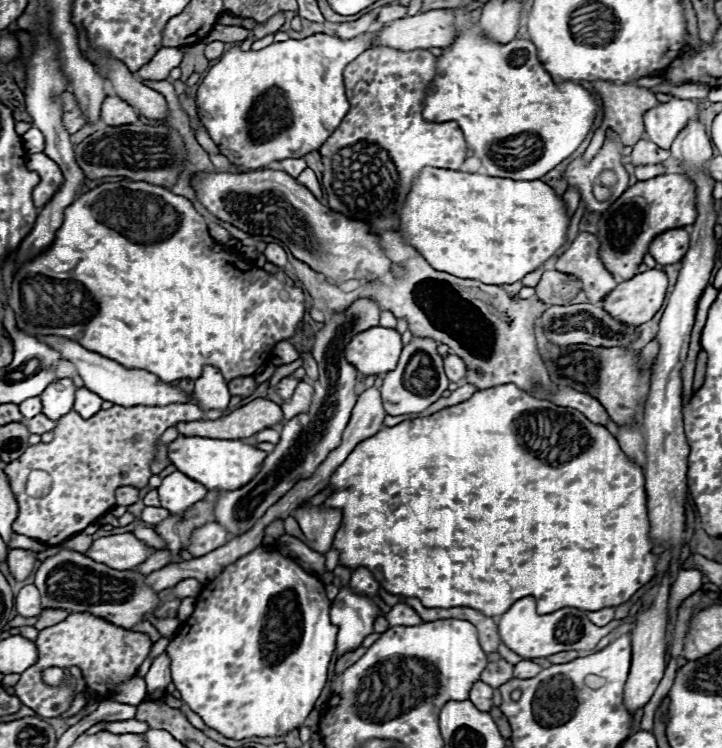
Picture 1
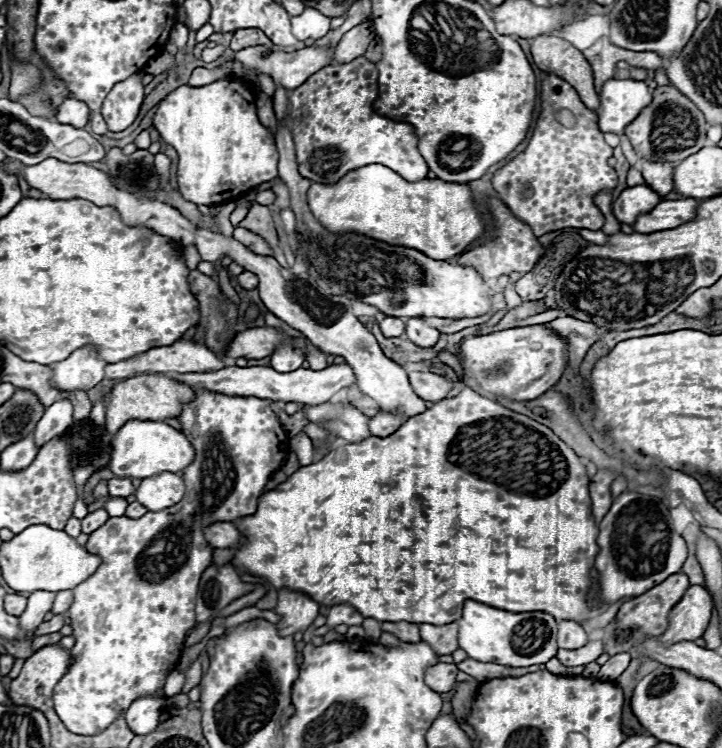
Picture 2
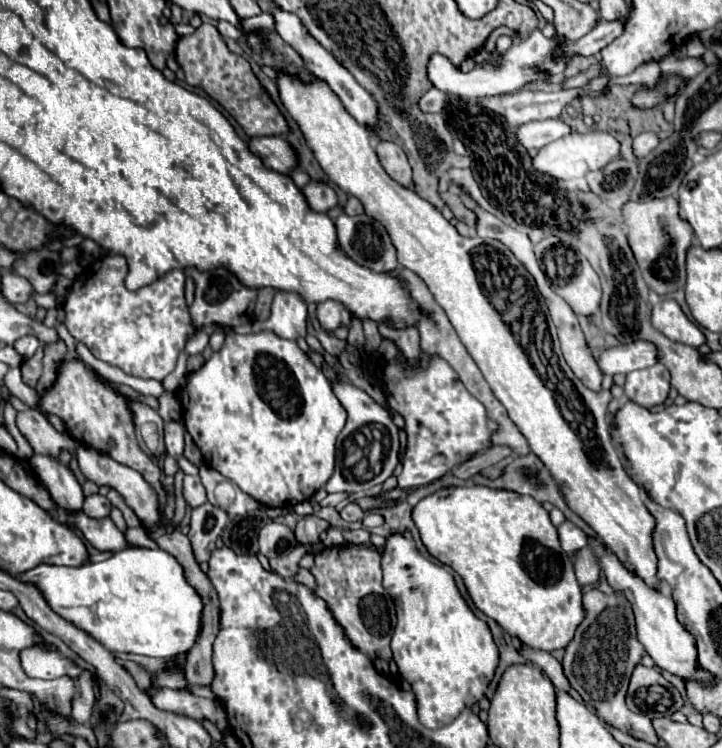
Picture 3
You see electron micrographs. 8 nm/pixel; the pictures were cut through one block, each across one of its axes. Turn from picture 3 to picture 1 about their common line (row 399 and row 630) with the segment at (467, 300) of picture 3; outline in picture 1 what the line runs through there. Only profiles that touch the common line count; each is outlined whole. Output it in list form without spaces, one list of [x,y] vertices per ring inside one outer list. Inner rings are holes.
[[[532,596],[516,600],[500,618],[498,618],[498,636],[500,642],[506,644],[514,654],[532,660],[532,658],[548,658],[566,650],[594,650],[596,644],[616,628],[616,620],[608,626],[594,626],[586,620],[588,612],[578,612],[578,608],[562,608],[552,614],[538,614],[536,600]]]

